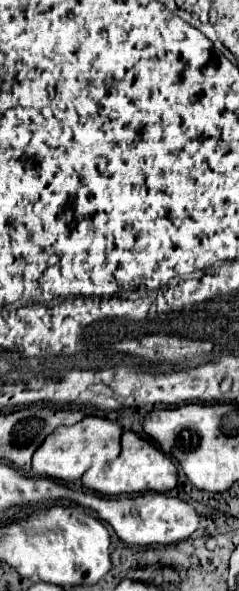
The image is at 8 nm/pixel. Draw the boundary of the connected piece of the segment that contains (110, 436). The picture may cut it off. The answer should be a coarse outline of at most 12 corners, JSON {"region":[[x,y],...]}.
{"region":[[102,417],[58,427],[32,459],[40,477],[76,481],[120,455]]}

